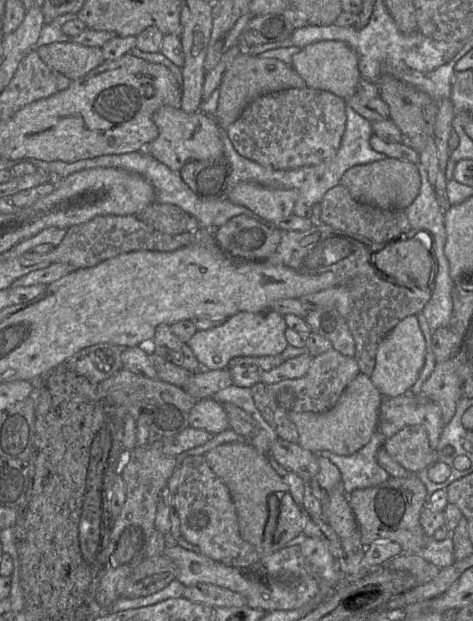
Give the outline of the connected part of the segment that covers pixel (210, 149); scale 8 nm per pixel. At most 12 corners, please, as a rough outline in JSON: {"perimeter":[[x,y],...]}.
{"perimeter":[[162,106],[145,150],[172,171],[223,155],[202,112]]}

